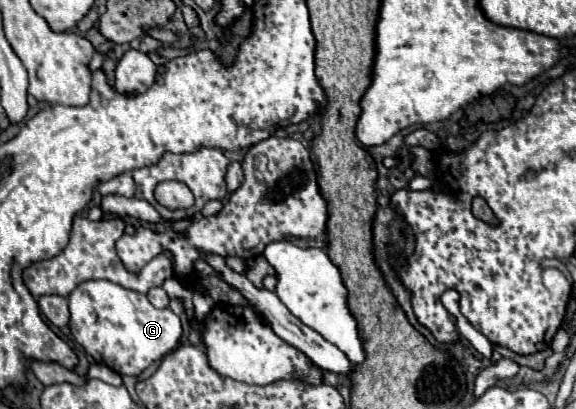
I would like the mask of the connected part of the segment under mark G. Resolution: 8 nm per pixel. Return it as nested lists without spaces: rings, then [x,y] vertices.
[[[109,280],[81,282],[68,296],[69,328],[75,340],[99,364],[113,368],[117,374],[137,376],[155,360],[169,354],[181,338],[179,316],[171,308],[155,308],[145,294],[125,290]]]

